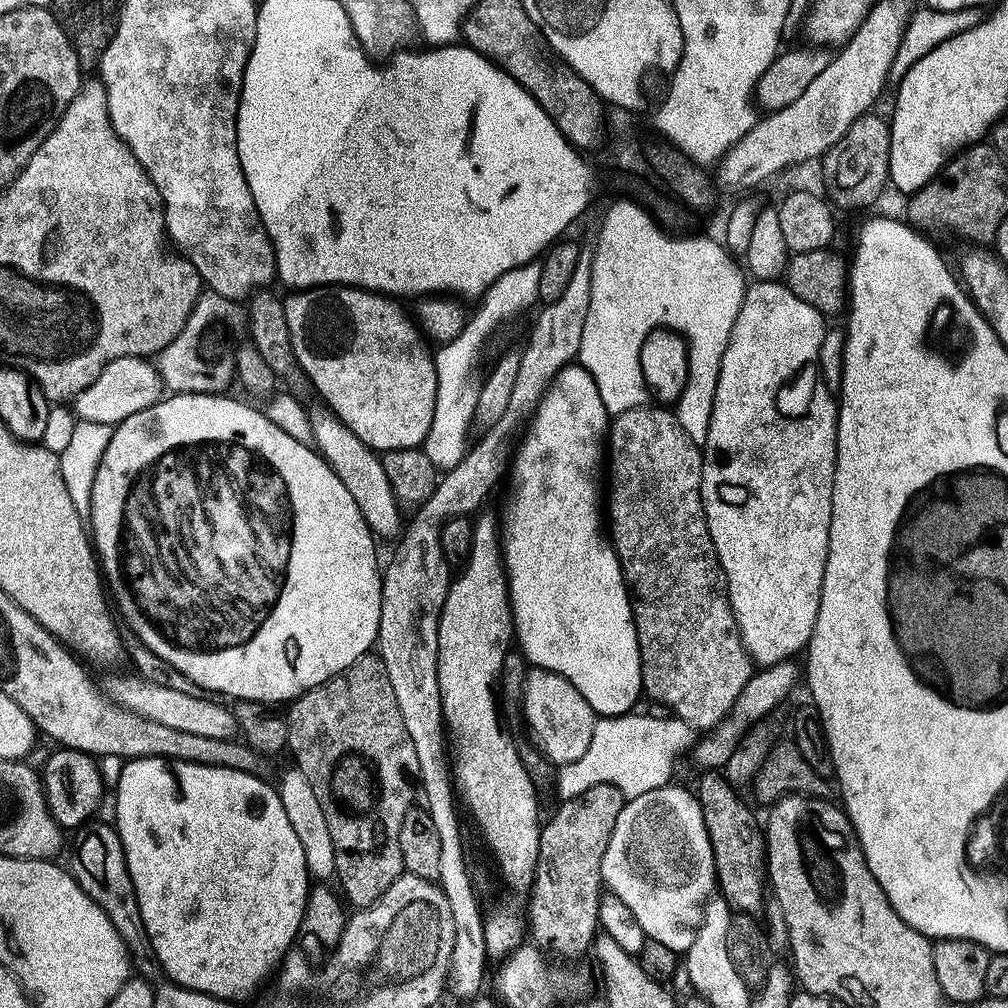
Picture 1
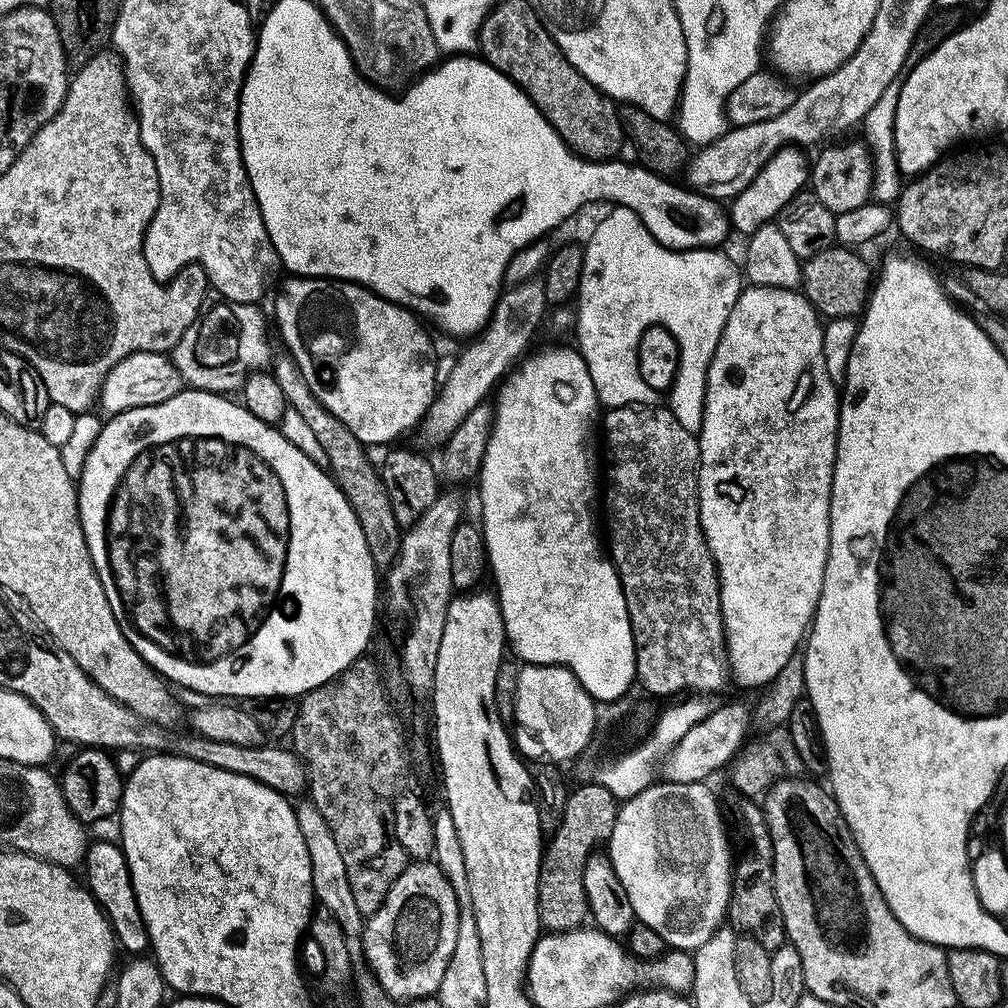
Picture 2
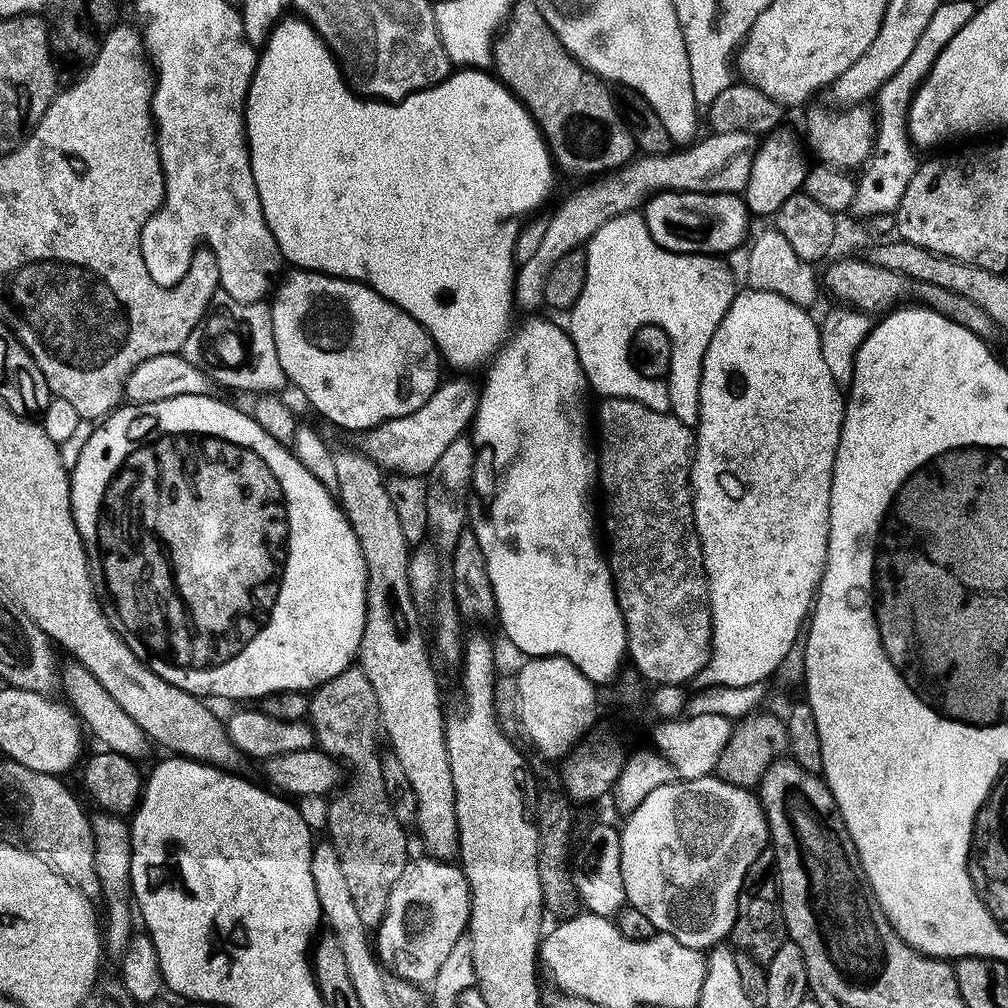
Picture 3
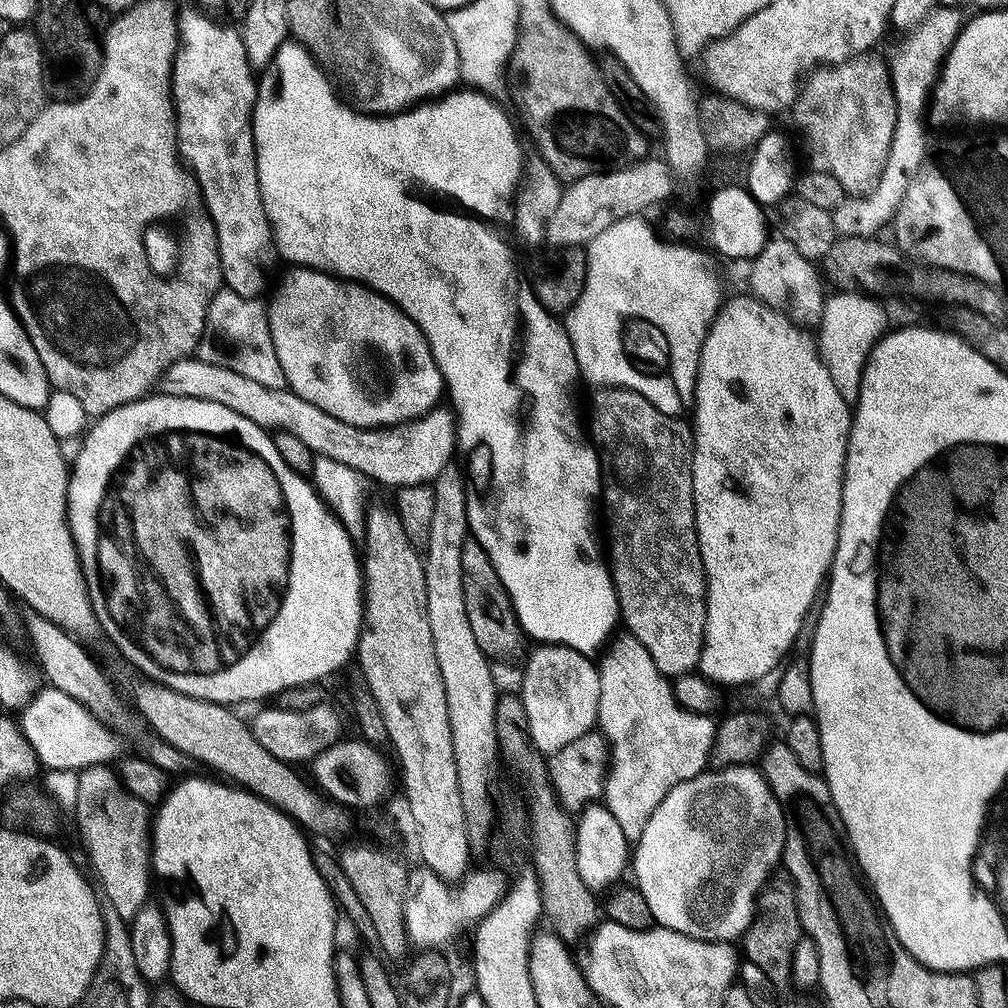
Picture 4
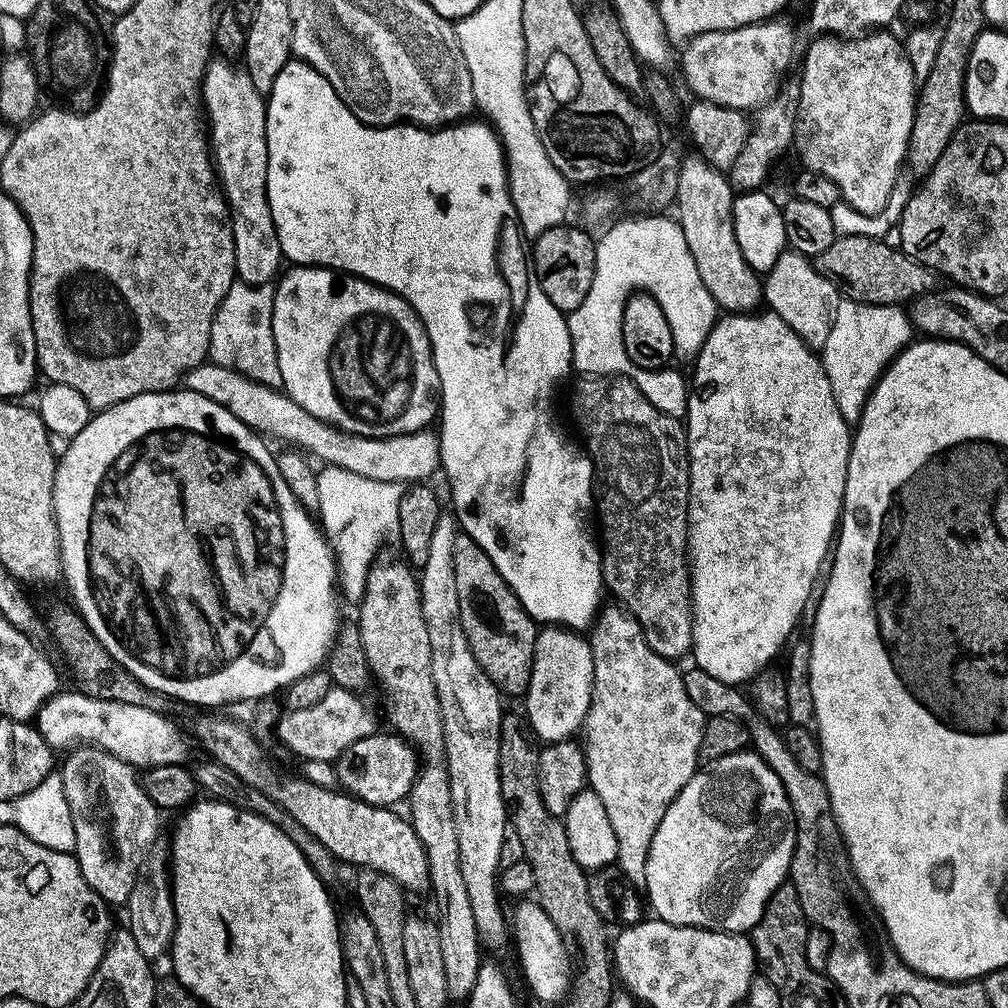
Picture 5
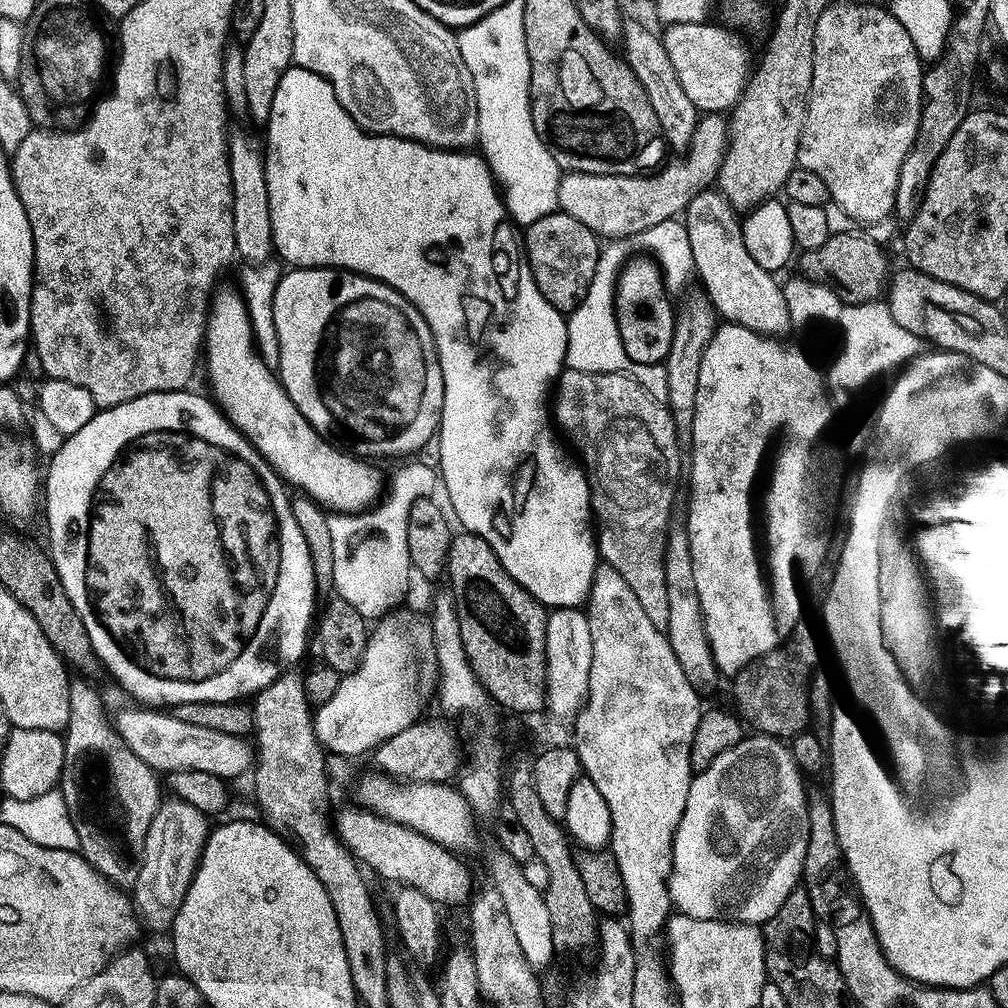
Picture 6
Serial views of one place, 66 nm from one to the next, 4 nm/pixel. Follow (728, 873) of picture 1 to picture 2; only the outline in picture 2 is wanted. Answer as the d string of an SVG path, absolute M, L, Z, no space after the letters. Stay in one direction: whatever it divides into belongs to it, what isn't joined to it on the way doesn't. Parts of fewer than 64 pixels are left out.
M729 791L726 808L732 811L732 816L744 827L745 856L735 861L732 869L732 889L728 903L727 923L733 929L755 938L769 950L776 949L786 943L784 923L776 895L772 887L772 843L770 830L766 826L763 807L755 799L742 796L739 792Z

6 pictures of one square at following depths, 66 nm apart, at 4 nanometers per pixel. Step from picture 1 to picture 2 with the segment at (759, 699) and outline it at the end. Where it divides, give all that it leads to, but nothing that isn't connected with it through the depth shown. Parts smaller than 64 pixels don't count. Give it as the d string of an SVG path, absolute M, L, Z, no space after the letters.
M740 704L713 707L704 720L686 730L682 740L664 757L663 779L668 782L704 782L709 779L707 776L714 775L719 768L727 769L749 735L749 717L749 709L744 709Z

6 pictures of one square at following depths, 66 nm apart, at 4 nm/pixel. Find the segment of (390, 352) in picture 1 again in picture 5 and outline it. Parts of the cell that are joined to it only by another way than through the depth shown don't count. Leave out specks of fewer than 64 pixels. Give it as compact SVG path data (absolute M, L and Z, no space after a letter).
M292 266L289 269L288 273L285 271L279 277L272 293L270 321L278 350L278 366L282 366L283 391L295 393L296 376L300 376L302 383L319 388L319 392L312 396L311 411L323 413L336 427L352 432L360 424L352 418L346 418L346 414L338 410L336 402L348 400L334 398L330 388L334 356L338 352L338 346L346 340L346 332L366 332L362 328L380 328L390 324L390 328L402 328L406 332L414 352L414 368L418 370L412 404L406 412L406 418L402 418L396 426L406 426L402 434L425 431L431 425L428 423L431 420L433 423L440 411L440 379L432 361L430 338L414 309L398 294L388 288L379 288L377 284L363 280L361 276L349 276L347 272L338 272L334 268Z

